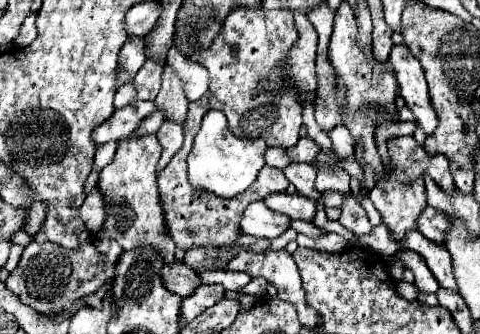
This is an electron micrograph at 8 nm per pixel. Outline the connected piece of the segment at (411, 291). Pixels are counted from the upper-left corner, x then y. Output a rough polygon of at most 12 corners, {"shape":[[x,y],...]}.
{"shape":[[407,281],[397,283],[397,291],[407,301],[417,299],[419,289]]}

